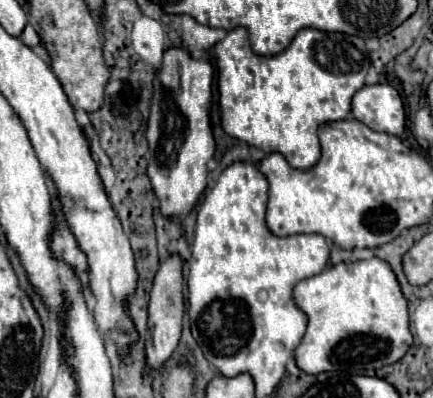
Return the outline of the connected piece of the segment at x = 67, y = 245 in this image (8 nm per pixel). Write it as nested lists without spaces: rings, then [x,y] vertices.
[[[57,219],[57,229],[51,239],[51,249],[53,249],[55,257],[67,261],[75,269],[77,275],[87,271],[87,257],[79,249],[79,245],[77,245],[73,233],[69,231],[69,227],[65,225],[65,221],[61,221],[61,219]]]

